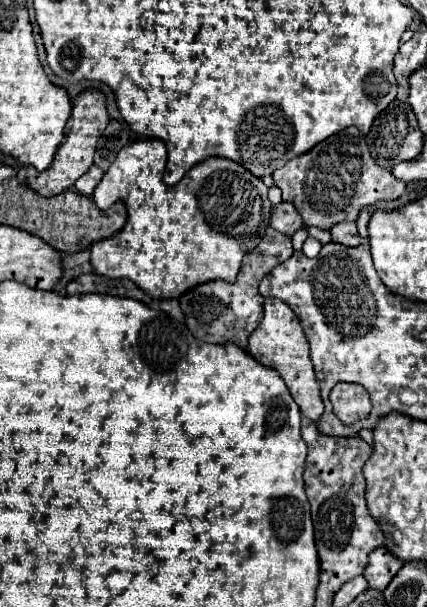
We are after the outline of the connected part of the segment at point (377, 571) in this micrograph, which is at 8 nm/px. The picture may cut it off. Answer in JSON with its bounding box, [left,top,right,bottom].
[363,548,403,590]

